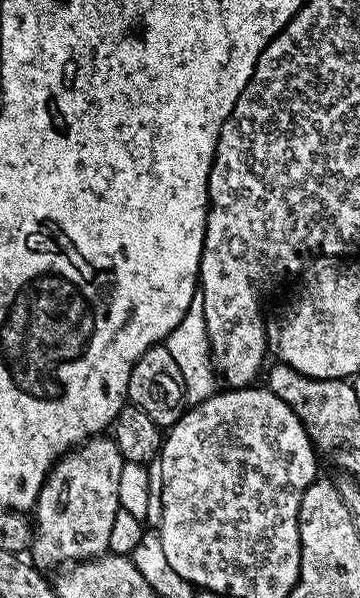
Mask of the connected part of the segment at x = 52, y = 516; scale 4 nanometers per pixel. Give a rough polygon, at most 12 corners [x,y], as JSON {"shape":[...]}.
{"shape":[[110,437],[55,462],[38,494],[28,559],[101,559],[120,510]]}

